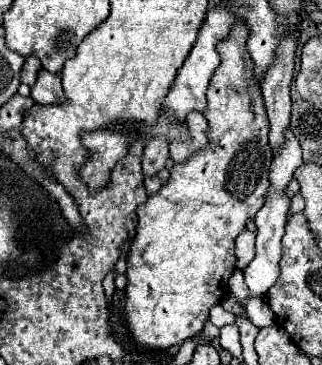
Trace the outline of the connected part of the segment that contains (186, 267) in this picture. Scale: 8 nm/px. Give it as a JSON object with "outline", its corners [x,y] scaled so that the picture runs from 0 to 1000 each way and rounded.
{"outline":[[[730,63],[724,79],[717,79],[717,96],[705,101],[705,112],[686,112],[674,123],[674,140],[686,145],[686,178],[674,184],[655,227],[649,227],[649,244],[643,244],[643,304],[637,304],[637,321],[649,326],[649,381],[655,381],[655,403],[643,414],[618,414],[606,419],[581,447],[568,452],[543,452],[531,463],[531,490],[519,496],[519,507],[506,507],[481,534],[469,534],[432,573],[425,573],[425,595],[432,595],[432,611],[425,611],[425,644],[407,666],[407,688],[401,688],[401,704],[394,704],[394,825],[388,825],[388,858],[394,858],[394,890],[401,890],[401,907],[413,912],[413,929],[425,945],[450,951],[450,956],[519,956],[531,945],[550,945],[550,940],[568,940],[581,929],[593,929],[599,918],[612,918],[637,879],[649,874],[649,847],[661,836],[674,836],[686,825],[686,814],[699,819],[708,797],[708,767],[730,737],[730,655],[736,644],[761,627],[761,605],[767,600],[786,600],[792,584],[811,573],[817,551],[823,551],[823,529],[835,529],[835,452],[842,452],[842,436],[848,436],[848,419],[842,419],[842,403],[829,392],[829,364],[835,364],[835,332],[829,332],[829,315],[823,315],[823,293],[817,293],[817,271],[811,271],[811,244],[792,233],[786,222],[786,167],[761,134],[761,112],[767,112],[767,96],[773,96],[773,79],[755,68],[755,63]]]}

